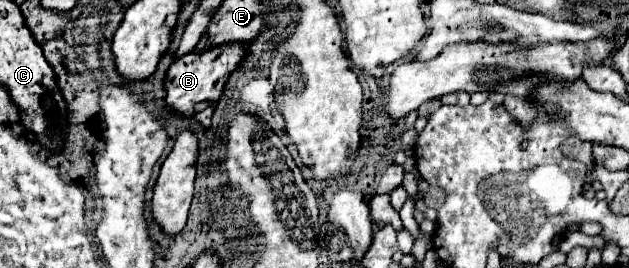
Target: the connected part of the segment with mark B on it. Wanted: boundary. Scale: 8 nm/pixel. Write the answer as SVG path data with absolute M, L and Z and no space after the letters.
M244 44L238 46L218 46L212 50L206 50L206 54L186 54L174 62L164 78L164 102L166 106L184 118L194 118L202 128L210 126L212 110L216 106L216 100L222 94L222 88L228 80L228 74L238 66L238 62L244 58Z

